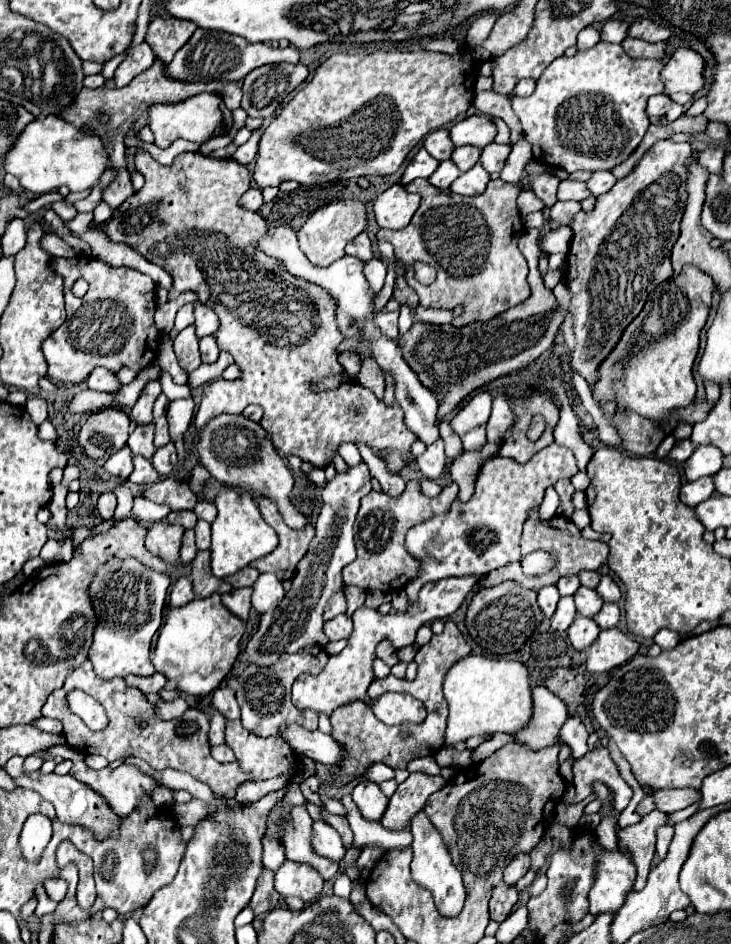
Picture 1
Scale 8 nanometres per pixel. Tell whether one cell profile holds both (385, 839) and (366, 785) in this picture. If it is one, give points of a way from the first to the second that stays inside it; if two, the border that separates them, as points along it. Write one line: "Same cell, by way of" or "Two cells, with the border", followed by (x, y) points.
Two cells, with the border (351, 794), (353, 803), (357, 806), (357, 809), (362, 813), (362, 816), (364, 816), (366, 820), (380, 821)

